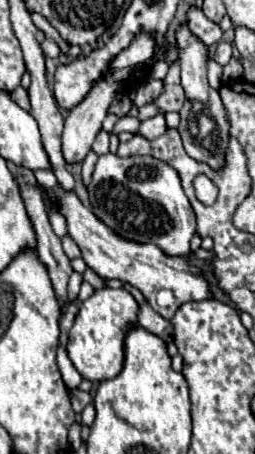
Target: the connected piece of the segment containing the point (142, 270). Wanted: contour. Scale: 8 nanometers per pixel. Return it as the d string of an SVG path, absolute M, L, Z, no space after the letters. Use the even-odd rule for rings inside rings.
M36 184L36 186L42 194L42 200L44 200L48 212L56 210L66 218L68 236L78 244L88 268L92 268L102 278L120 278L120 280L128 282L130 286L138 288L144 294L144 298L148 300L148 304L154 308L154 312L158 312L162 318L170 320L184 302L210 298L208 282L204 280L200 270L188 262L188 258L164 256L164 252L160 252L160 248L156 248L154 244L132 244L128 240L120 240L106 224L100 224L100 220L96 220L96 216L78 200L76 192L64 190L60 184L56 184L54 188L48 188L48 190L42 188L40 184ZM162 288L166 288L174 294L174 304L168 308L162 308L156 304L156 294Z

